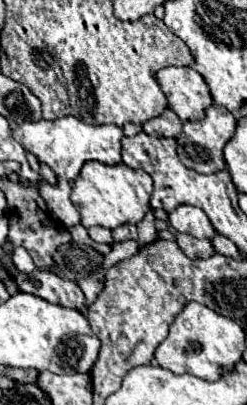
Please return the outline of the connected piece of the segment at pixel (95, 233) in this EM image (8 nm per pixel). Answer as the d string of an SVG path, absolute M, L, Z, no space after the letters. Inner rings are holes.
M91 227L89 229L89 237L97 243L107 243L107 245L113 245L113 235L109 229L105 227Z

